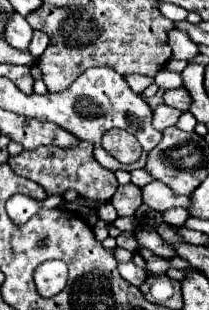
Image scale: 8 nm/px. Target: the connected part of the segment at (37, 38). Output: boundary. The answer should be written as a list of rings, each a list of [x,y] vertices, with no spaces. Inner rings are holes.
[[[34,32],[34,38],[30,42],[30,54],[34,54],[34,58],[38,58],[48,46],[48,36],[44,32]]]

